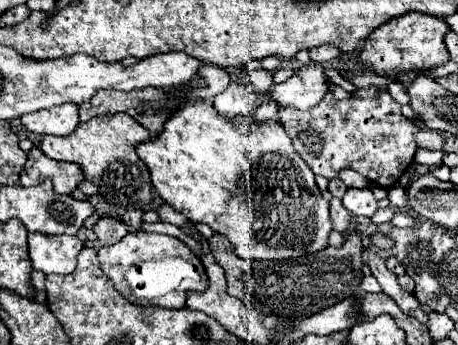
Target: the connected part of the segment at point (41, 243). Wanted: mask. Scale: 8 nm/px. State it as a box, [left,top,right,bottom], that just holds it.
[28,226,96,274]

